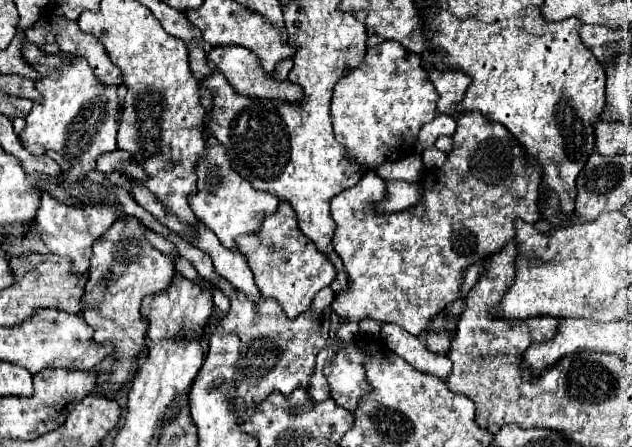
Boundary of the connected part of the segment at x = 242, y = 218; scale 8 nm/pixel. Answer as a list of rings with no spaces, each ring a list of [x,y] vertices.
[[[204,135],[204,141],[206,141],[204,155],[196,161],[198,193],[190,195],[188,203],[190,203],[190,209],[194,211],[194,215],[208,229],[212,229],[216,233],[220,243],[224,247],[236,251],[234,239],[242,233],[256,233],[260,229],[262,219],[272,215],[278,209],[280,199],[266,191],[254,189],[244,177],[240,177],[236,171],[232,171],[226,151],[224,151],[224,147],[220,147],[220,143],[216,143],[216,139],[208,139],[208,135]]]

